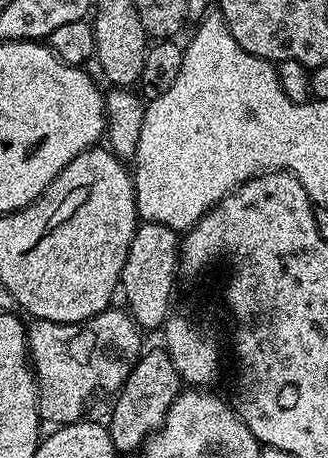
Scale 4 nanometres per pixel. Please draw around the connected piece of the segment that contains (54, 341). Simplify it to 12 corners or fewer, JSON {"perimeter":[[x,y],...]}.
{"perimeter":[[130,311],[34,320],[44,424],[78,423],[145,350]]}

